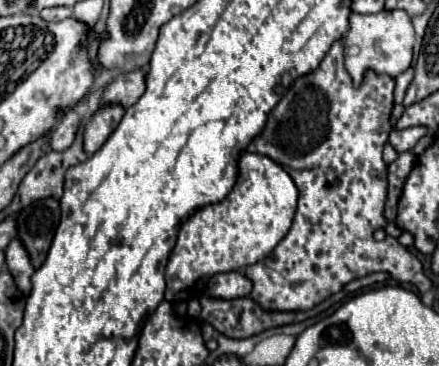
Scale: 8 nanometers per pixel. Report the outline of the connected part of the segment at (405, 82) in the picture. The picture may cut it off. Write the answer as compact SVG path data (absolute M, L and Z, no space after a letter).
M407 68L405 72L401 72L401 74L395 78L395 104L403 104L405 90L407 90L407 86L411 84L413 76L415 76L415 70L413 70L413 68Z

